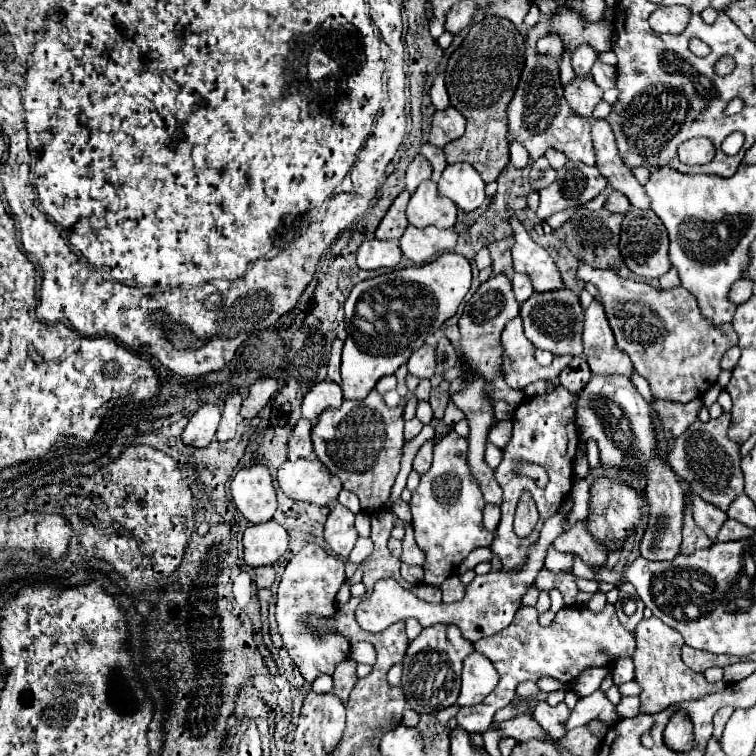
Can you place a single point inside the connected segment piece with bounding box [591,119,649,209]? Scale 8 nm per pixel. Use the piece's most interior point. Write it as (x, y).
(609, 163)

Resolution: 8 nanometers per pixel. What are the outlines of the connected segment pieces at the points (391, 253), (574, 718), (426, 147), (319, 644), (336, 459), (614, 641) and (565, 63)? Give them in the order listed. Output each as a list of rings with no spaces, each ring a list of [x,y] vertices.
[[[365,241],[357,251],[357,265],[361,269],[391,269],[401,261],[397,241]]]
[[[597,689],[595,693],[591,693],[589,697],[581,697],[571,713],[571,717],[567,719],[565,723],[565,731],[569,729],[575,729],[579,725],[585,725],[587,721],[591,719],[601,719],[605,723],[615,723],[619,717],[617,717],[617,711],[615,707],[609,703],[609,699],[605,697],[605,693],[601,689]]]
[[[423,143],[421,145],[421,153],[429,159],[429,163],[433,165],[433,181],[437,183],[441,177],[441,173],[443,173],[443,169],[447,167],[447,161],[445,161],[445,155],[443,155],[443,151],[439,149],[439,147],[433,147],[431,143]]]
[[[307,545],[303,547],[285,567],[283,579],[279,583],[277,593],[277,623],[279,633],[283,637],[283,643],[297,663],[301,675],[305,681],[313,683],[319,675],[327,673],[333,675],[335,667],[349,657],[349,641],[341,637],[341,633],[311,633],[311,629],[303,629],[299,621],[305,621],[309,615],[317,617],[333,617],[337,611],[335,595],[345,581],[345,565],[335,555],[329,555],[319,545]]]
[[[377,391],[363,401],[343,401],[339,409],[327,409],[313,425],[313,449],[317,459],[341,479],[343,487],[353,491],[361,501],[361,511],[375,515],[389,499],[391,487],[399,473],[403,449],[403,403],[389,409]]]
[[[609,603],[601,613],[591,613],[587,606],[565,606],[558,611],[555,621],[549,627],[541,627],[537,623],[535,607],[521,607],[515,613],[515,619],[499,635],[475,641],[475,649],[489,657],[499,671],[499,685],[479,705],[459,707],[455,719],[469,733],[485,733],[493,721],[495,711],[513,701],[515,687],[521,681],[537,681],[539,677],[549,675],[563,683],[569,683],[587,667],[605,667],[621,655],[633,655],[635,635],[621,627],[615,615],[615,607]]]
[[[565,51],[565,53],[563,53],[563,59],[561,59],[561,65],[559,65],[559,75],[561,75],[563,85],[571,83],[571,81],[573,81],[573,77],[575,77],[575,73],[573,73],[573,69],[571,69],[571,63],[569,63],[569,61],[571,61],[571,59],[569,59],[569,53]]]

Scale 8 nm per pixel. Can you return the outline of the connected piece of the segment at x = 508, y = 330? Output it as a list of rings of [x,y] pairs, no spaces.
[[[521,317],[509,321],[501,333],[503,345],[503,377],[511,389],[523,389],[533,381],[551,379],[555,381],[557,375],[569,365],[571,357],[555,357],[549,367],[541,367],[533,353],[535,347],[524,333]]]

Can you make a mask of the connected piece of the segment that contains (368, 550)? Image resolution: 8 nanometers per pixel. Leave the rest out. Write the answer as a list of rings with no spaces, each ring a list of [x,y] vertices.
[[[359,537],[357,543],[355,543],[355,547],[353,547],[353,551],[351,551],[351,555],[349,555],[349,563],[359,565],[359,563],[365,561],[371,553],[373,553],[373,541]]]

